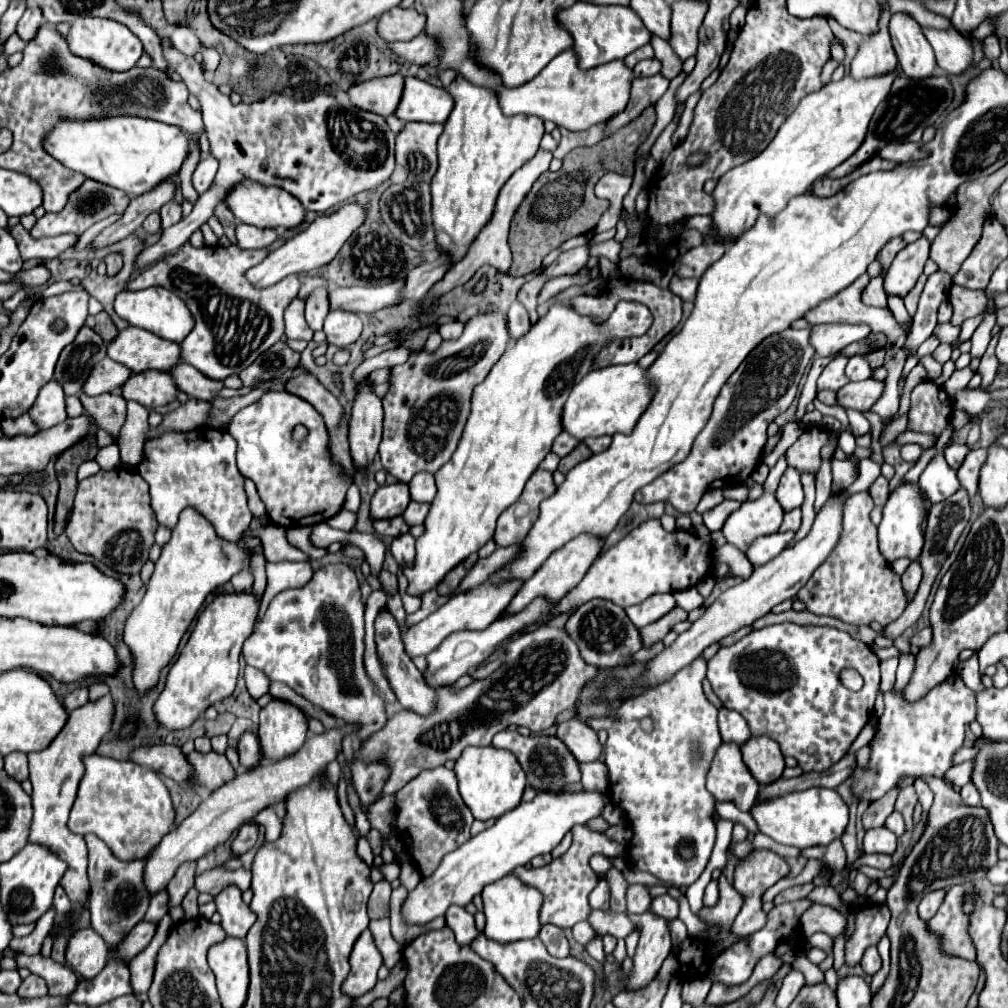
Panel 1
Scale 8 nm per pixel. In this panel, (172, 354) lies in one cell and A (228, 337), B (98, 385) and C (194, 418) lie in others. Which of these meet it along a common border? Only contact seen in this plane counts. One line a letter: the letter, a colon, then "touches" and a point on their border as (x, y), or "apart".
A: touches (181, 352)
B: touches (121, 363)
C: apart

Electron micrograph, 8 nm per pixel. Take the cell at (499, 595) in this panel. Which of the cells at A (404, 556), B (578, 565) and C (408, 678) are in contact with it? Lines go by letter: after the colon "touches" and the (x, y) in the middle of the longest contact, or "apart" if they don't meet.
A: apart
B: touches (510, 601)
C: touches (404, 648)

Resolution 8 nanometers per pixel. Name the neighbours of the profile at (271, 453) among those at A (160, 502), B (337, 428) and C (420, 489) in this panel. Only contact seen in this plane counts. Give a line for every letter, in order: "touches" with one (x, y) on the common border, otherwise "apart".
A: touches (235, 452)
B: touches (326, 429)
C: apart

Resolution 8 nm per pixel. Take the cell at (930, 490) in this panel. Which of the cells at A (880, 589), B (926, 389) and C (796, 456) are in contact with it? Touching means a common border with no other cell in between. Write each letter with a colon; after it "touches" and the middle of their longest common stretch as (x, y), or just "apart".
A: apart
B: touches (943, 430)
C: apart

